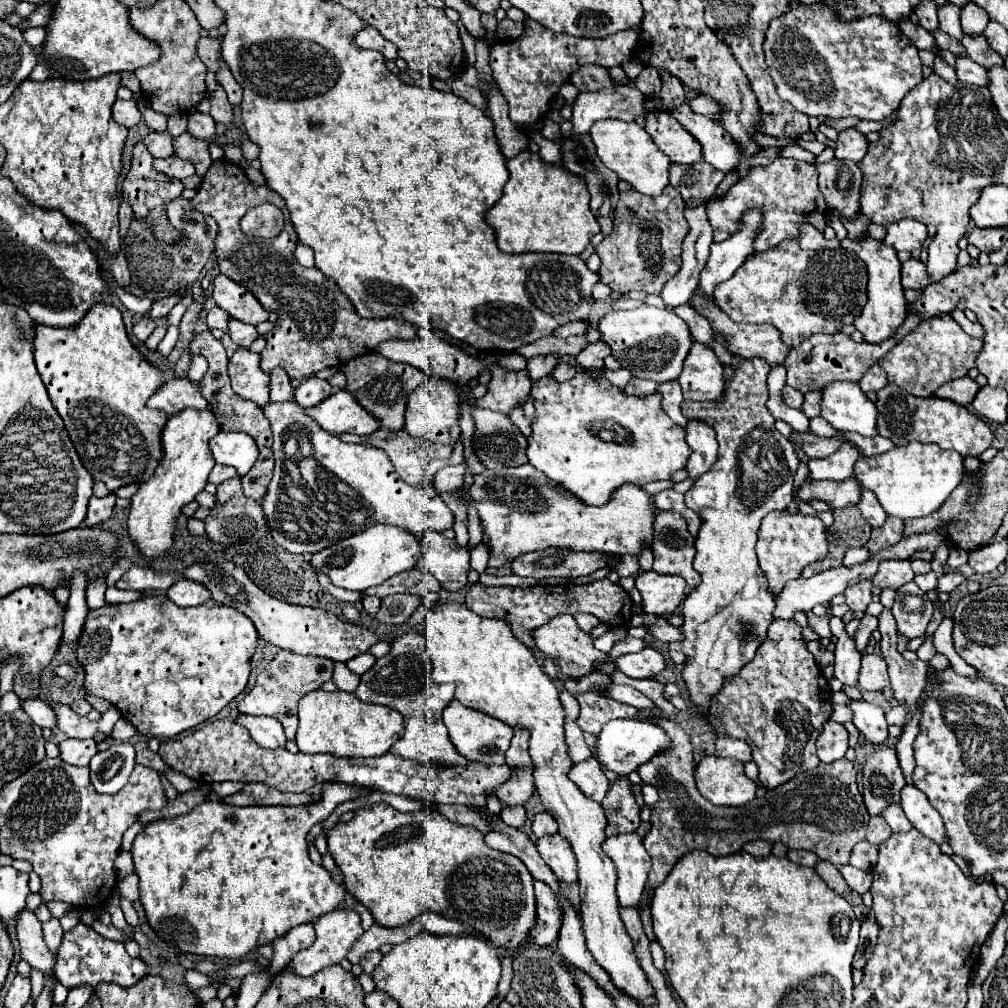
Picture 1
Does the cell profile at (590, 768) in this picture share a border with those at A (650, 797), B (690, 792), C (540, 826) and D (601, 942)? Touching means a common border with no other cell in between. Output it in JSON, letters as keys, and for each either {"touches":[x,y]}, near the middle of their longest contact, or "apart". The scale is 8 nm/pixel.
{"A":"apart","B":"apart","C":"apart","D":{"touches":[579,787]}}

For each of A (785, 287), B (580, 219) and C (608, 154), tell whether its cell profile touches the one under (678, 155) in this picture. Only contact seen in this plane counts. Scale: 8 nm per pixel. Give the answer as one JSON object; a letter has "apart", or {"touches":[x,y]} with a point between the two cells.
{"A":"apart","B":"apart","C":{"touches":[657,145]}}

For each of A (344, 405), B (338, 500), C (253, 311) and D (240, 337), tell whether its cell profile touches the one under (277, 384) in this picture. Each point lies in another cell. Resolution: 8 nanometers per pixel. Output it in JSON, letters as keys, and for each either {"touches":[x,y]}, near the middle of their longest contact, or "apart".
{"A":"apart","B":{"touches":[281,401]},"C":"apart","D":"apart"}

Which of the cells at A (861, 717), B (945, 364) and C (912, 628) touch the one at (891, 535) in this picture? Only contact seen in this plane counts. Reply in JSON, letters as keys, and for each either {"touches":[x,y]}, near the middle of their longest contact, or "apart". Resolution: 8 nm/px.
{"A":"apart","B":"apart","C":"apart"}

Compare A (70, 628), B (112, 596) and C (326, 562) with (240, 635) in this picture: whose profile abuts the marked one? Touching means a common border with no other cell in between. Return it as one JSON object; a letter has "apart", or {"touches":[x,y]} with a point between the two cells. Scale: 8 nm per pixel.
{"A":{"touches":[84,623]},"B":{"touches":[123,602]},"C":"apart"}

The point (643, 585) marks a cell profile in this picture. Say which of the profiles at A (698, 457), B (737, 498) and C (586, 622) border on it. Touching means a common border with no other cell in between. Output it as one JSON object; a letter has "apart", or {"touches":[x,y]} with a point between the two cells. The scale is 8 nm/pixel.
{"A":"apart","B":{"touches":[683,600]},"C":"apart"}

